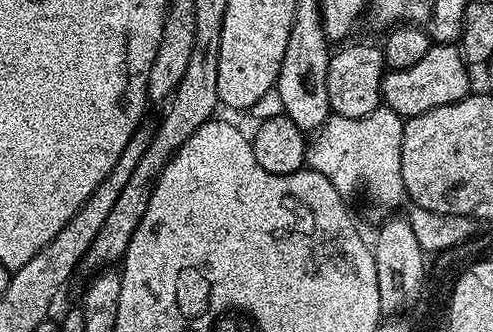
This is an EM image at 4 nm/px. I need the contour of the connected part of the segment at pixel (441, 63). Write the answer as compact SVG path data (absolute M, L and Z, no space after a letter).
M435 43L432 44L429 51L425 51L422 59L417 59L417 63L413 63L413 67L408 69L391 69L383 74L383 99L382 104L386 108L391 109L400 117L406 119L408 117L416 117L425 111L433 111L433 107L445 107L449 103L457 103L461 99L465 99L472 92L471 73L469 70L469 62L463 56L460 46L455 43Z

